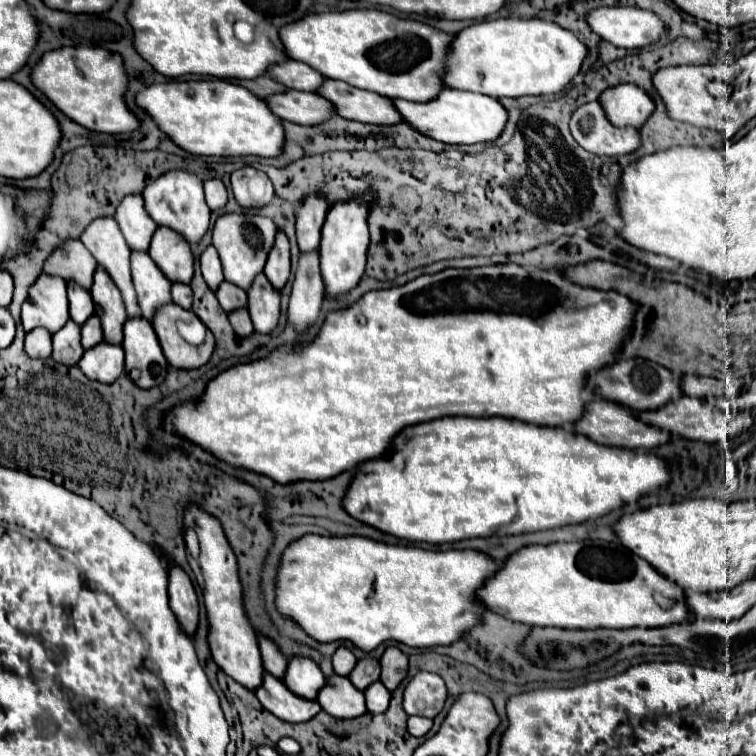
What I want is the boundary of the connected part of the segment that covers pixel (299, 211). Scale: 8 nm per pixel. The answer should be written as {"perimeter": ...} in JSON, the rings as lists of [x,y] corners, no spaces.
{"perimeter":[[[308,194],[296,208],[296,234],[300,252],[312,252],[320,244],[320,230],[326,220],[328,200],[322,194]]]}

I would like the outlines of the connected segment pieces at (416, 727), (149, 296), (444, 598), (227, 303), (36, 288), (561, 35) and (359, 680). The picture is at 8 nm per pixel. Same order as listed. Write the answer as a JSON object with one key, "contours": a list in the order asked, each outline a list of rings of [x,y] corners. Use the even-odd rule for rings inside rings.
{"contours":[[[[410,716],[408,718],[408,732],[416,738],[424,736],[428,730],[432,728],[432,720],[430,718],[422,718],[422,716]]],[[[132,252],[132,282],[138,294],[142,316],[146,320],[152,320],[156,306],[172,302],[172,282],[162,274],[162,270],[148,256],[148,252]]],[[[304,534],[288,544],[276,572],[276,610],[296,622],[316,642],[346,640],[370,652],[386,640],[396,640],[414,648],[452,644],[468,626],[480,622],[474,592],[498,570],[498,564],[482,552],[450,550],[434,552],[410,546],[374,542],[362,536],[318,536]]],[[[222,282],[216,290],[216,298],[220,302],[220,306],[226,310],[226,312],[232,312],[236,308],[244,308],[248,304],[246,300],[246,292],[240,290],[236,284],[230,284],[230,282]]],[[[40,274],[40,278],[30,286],[30,290],[28,290],[28,298],[26,298],[26,302],[22,304],[22,326],[24,326],[24,330],[28,332],[28,330],[32,330],[32,328],[42,326],[42,328],[46,328],[46,330],[50,330],[50,332],[58,332],[58,330],[64,326],[66,320],[68,320],[66,282],[64,282],[62,278],[54,278],[54,276],[50,276],[50,274]]],[[[496,18],[476,22],[454,34],[444,60],[444,86],[494,98],[556,94],[580,72],[586,46],[568,30],[544,20]]],[[[362,658],[362,660],[358,660],[356,668],[352,670],[352,674],[348,678],[358,690],[364,692],[372,682],[376,682],[380,678],[380,662],[374,658]]]]}

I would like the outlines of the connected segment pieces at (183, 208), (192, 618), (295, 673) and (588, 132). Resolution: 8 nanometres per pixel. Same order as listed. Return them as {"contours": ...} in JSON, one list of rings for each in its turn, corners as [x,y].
{"contours":[[[[172,170],[156,178],[152,184],[148,184],[142,190],[146,210],[152,216],[152,220],[158,226],[168,226],[172,230],[178,230],[192,246],[200,242],[200,238],[206,234],[210,226],[210,208],[204,200],[204,184],[196,174],[190,174],[186,170]]],[[[176,566],[168,574],[168,592],[170,592],[170,610],[178,620],[178,626],[184,634],[194,636],[198,628],[198,598],[190,578]]],[[[292,658],[288,662],[288,670],[284,676],[284,684],[288,690],[300,698],[316,700],[316,694],[324,688],[324,674],[318,664],[310,658]]],[[[592,100],[592,102],[582,104],[582,106],[572,114],[570,130],[572,130],[574,140],[576,140],[584,150],[588,150],[588,152],[592,152],[592,154],[598,154],[598,156],[632,154],[632,152],[636,152],[636,148],[640,148],[640,132],[638,132],[636,128],[632,128],[632,126],[624,126],[624,128],[614,126],[614,124],[606,118],[606,112],[602,110],[600,100]]]]}

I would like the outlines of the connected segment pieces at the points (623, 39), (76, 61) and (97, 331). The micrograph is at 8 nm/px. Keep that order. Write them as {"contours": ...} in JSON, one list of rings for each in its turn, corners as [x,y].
{"contours":[[[[596,8],[586,14],[586,24],[602,40],[618,48],[642,48],[664,34],[664,22],[642,8]]],[[[90,46],[50,50],[36,62],[30,80],[62,114],[88,130],[120,134],[132,132],[140,124],[124,104],[126,78],[120,66],[120,54],[108,54],[108,50]]],[[[92,314],[92,318],[88,318],[84,324],[82,324],[82,346],[84,350],[100,344],[104,340],[102,336],[102,326],[100,326],[100,318],[98,314]]]]}

